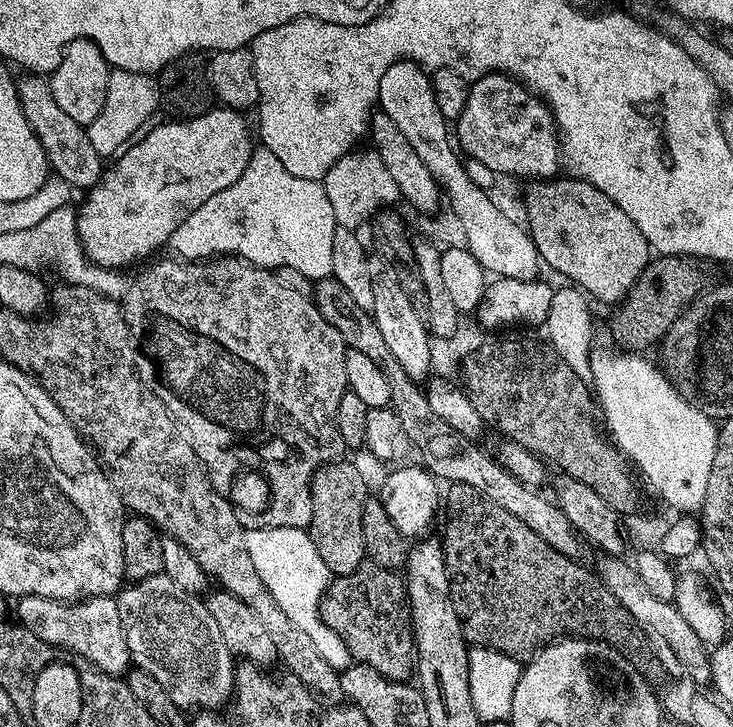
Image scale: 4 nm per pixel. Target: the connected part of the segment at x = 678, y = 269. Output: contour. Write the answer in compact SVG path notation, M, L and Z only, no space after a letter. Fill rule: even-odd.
M661 256L649 259L636 285L620 301L612 316L617 345L628 350L644 350L651 344L659 345L674 322L689 304L705 291L701 261L691 256Z

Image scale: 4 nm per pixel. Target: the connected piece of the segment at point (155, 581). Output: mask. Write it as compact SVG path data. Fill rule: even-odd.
M157 574L121 587L115 597L120 625L126 638L128 655L137 669L158 682L177 709L212 710L216 700L231 701L234 696L234 657L216 634L207 615L184 596L176 593L177 585L167 575Z

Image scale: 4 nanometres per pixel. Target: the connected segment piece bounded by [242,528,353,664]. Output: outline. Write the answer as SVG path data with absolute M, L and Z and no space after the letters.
M249 528L243 533L242 543L244 553L250 558L258 578L264 583L276 605L284 614L292 612L296 616L294 627L307 635L318 654L328 663L330 658L344 660L347 664L353 663L350 650L342 642L342 638L338 638L320 621L320 599L330 583L330 573L322 558L318 558L316 547L307 531L303 528Z

